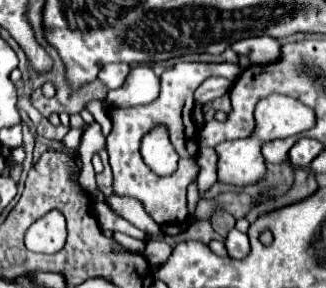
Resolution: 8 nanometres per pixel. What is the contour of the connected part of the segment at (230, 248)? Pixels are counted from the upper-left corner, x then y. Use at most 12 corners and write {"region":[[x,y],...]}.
{"region":[[231,229],[225,247],[231,259],[245,257],[247,235]]}

